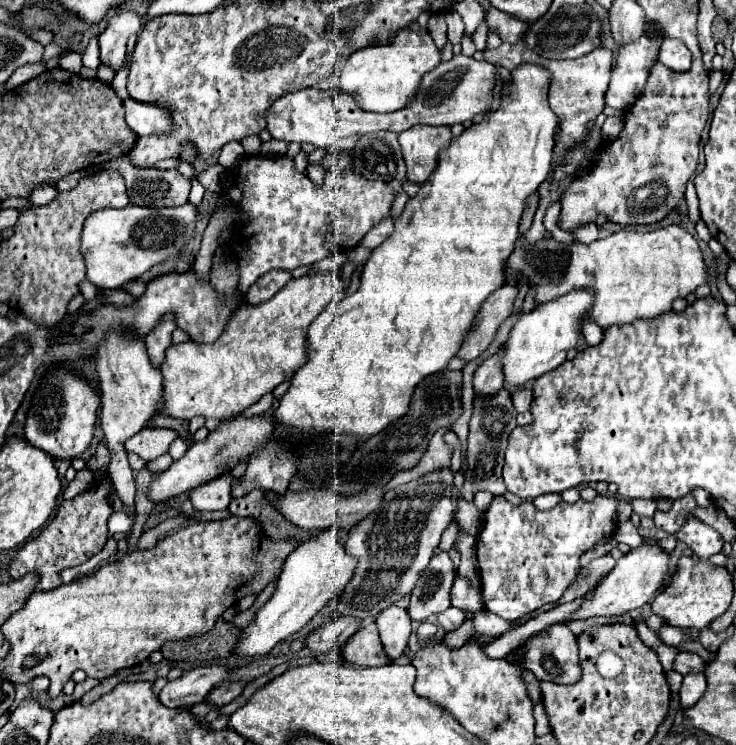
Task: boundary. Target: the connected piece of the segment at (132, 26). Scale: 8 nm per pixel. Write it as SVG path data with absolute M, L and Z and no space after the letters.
M120 8L112 18L104 34L100 34L100 62L108 64L114 72L118 72L126 62L126 40L128 36L142 30L142 18L130 10Z

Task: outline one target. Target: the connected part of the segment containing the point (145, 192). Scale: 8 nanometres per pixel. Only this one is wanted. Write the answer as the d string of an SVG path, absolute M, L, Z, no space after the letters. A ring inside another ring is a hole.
M128 154L108 160L104 168L118 168L128 186L130 202L136 206L164 208L180 206L188 202L192 182L184 178L178 170L156 170L156 168L136 168L128 164Z

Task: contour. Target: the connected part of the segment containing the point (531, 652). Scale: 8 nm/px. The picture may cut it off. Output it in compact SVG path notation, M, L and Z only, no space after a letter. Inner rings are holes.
M552 624L546 632L538 632L530 640L524 642L524 658L522 664L528 668L538 680L554 682L554 684L576 684L580 680L580 658L578 658L578 642L566 624Z

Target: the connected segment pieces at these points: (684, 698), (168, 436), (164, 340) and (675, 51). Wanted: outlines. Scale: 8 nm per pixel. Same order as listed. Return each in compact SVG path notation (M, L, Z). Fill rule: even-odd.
M690 672L684 676L682 688L680 688L680 704L682 708L690 708L706 690L706 676L704 672Z
M146 428L126 442L126 452L134 452L144 462L150 462L162 456L176 436L178 434L168 428Z
M166 318L160 322L160 326L156 326L156 330L146 338L146 352L150 358L150 364L154 368L160 368L160 364L164 362L164 354L166 348L170 346L170 336L176 330L176 324L172 324L172 318Z
M666 38L664 44L662 44L662 48L660 48L658 62L662 62L664 66L668 66L674 72L686 72L690 68L692 54L690 54L688 46L682 40Z

